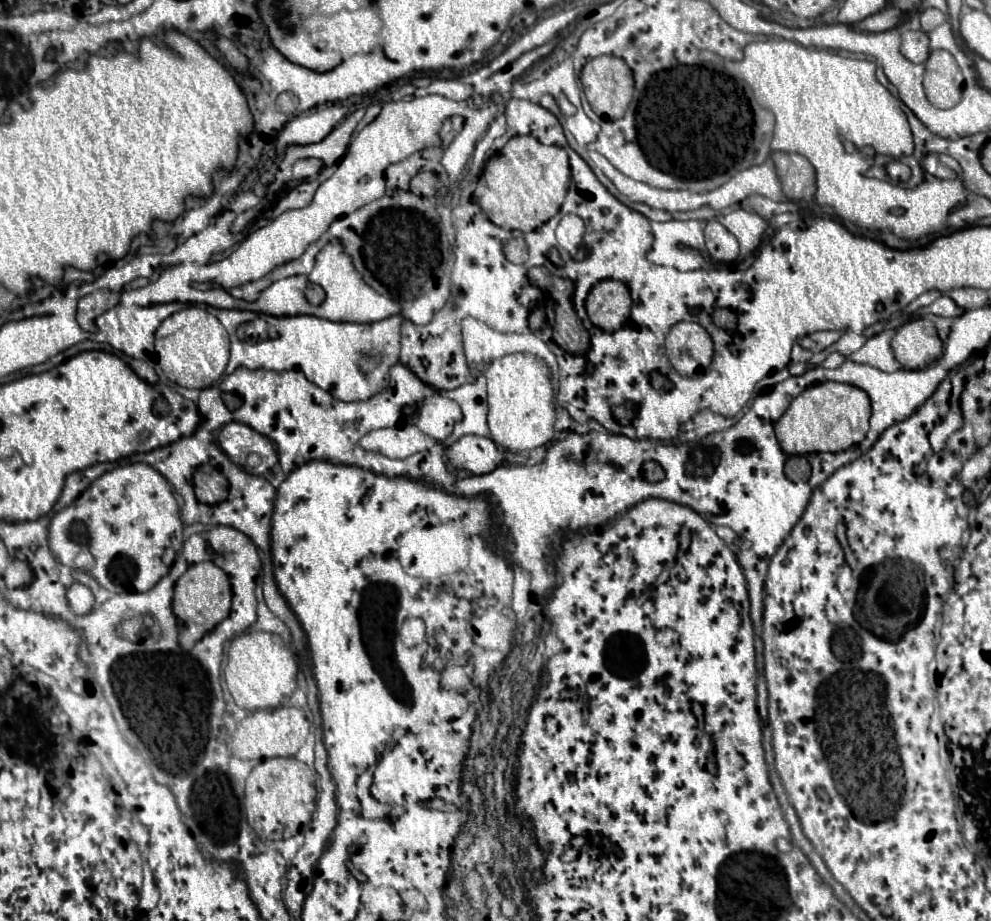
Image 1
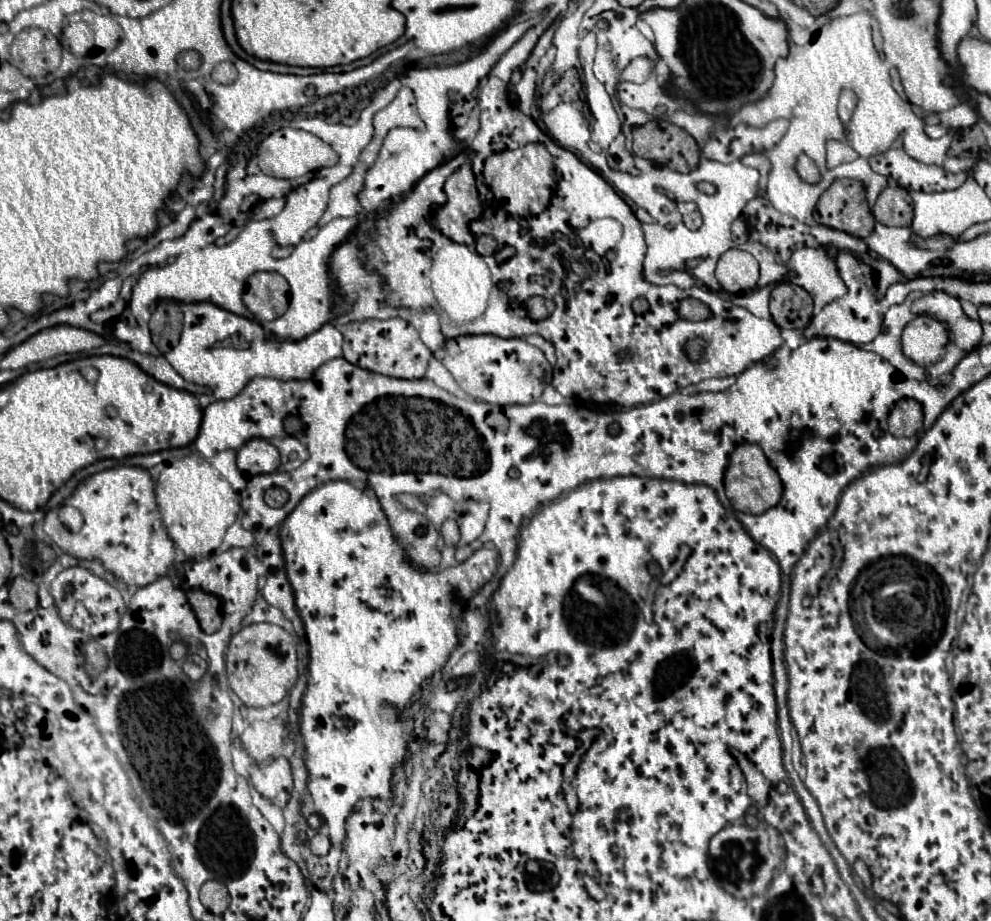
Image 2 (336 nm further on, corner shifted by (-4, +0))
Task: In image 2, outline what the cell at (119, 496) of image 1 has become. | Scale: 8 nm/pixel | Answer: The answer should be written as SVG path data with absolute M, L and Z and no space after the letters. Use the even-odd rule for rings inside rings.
M112 467L84 479L66 499L68 505L80 509L84 527L78 533L68 531L56 515L56 509L46 513L44 533L62 551L78 559L98 559L126 585L148 585L164 577L174 563L174 543L162 529L154 497L154 481L142 467Z

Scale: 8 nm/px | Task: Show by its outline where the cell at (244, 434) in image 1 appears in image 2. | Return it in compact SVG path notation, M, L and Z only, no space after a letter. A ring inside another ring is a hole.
M250 439L238 449L238 469L246 475L272 473L280 467L278 449L266 439Z

